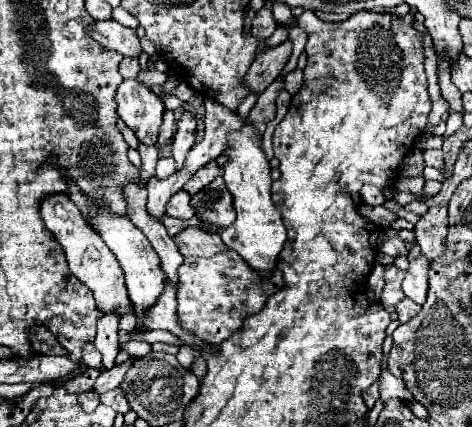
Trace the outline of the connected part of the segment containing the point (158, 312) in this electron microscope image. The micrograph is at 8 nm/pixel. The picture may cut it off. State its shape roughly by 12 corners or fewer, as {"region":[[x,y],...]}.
{"region":[[164,279],[164,293],[142,315],[142,329],[166,329],[188,345],[202,339],[178,327],[176,289]]}

